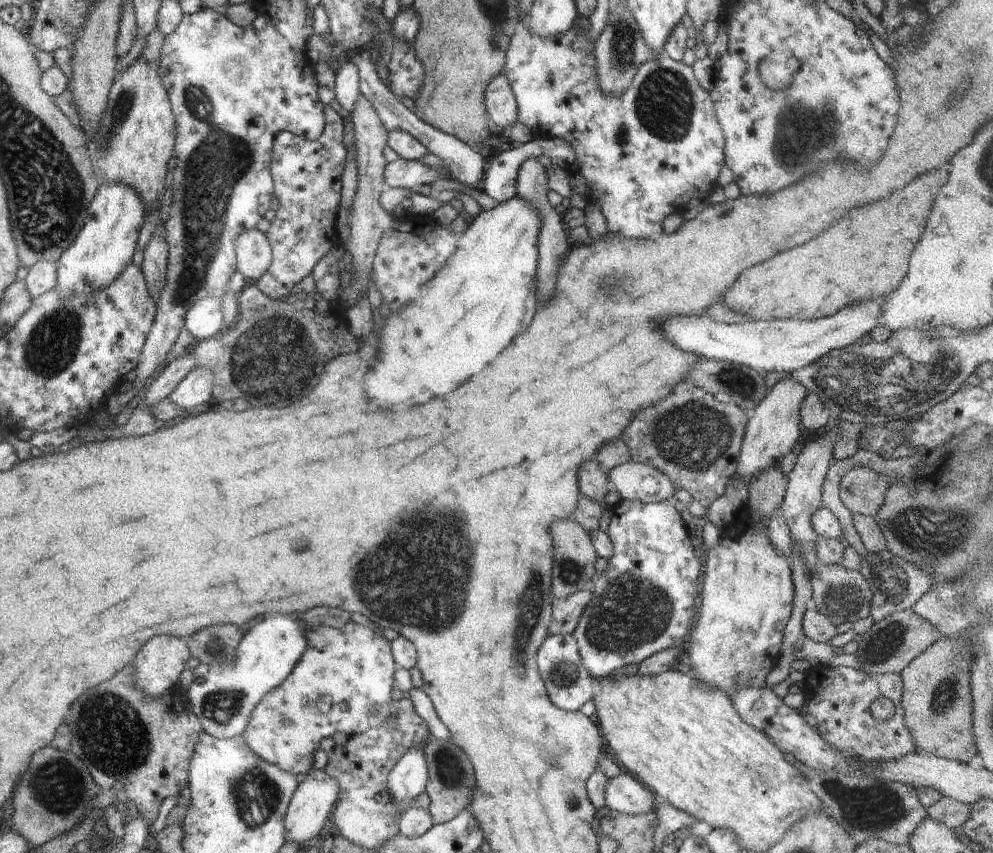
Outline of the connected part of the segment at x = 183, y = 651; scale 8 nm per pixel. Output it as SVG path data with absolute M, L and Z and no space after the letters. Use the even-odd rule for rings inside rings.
M156 636L139 650L131 668L140 686L150 698L162 699L178 685L178 678L191 657L182 638Z

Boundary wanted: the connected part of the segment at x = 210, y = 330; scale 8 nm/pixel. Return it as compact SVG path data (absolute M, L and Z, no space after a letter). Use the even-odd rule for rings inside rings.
M224 295L201 298L188 309L185 328L196 342L212 338L220 332L224 323L224 314L221 310L223 300Z

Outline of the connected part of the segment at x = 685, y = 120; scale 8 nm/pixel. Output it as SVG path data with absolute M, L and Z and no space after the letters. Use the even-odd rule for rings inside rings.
M578 16L577 20L578 22L574 24L572 29L568 30L566 34L558 34L558 36L536 36L536 34L530 34L522 24L516 27L516 32L512 35L507 50L507 61L503 73L504 76L507 76L515 94L518 107L517 121L525 124L534 138L562 138L562 140L568 142L568 146L576 154L576 160L574 160L574 165L570 169L570 175L572 177L574 174L580 174L586 178L586 184L590 187L589 193L595 197L595 203L599 205L600 212L604 215L609 234L626 240L631 238L636 240L656 240L663 233L664 218L678 212L679 208L682 208L684 204L688 204L692 199L706 199L708 194L718 186L718 174L725 165L725 138L722 126L720 126L716 116L714 103L709 92L704 90L696 80L692 67L688 66L684 61L676 62L672 60L667 54L662 54L653 60L640 64L632 84L622 94L618 96L602 94L602 90L598 86L598 76L596 76L596 56L594 56L596 42L588 38L590 20L588 17L581 16Z

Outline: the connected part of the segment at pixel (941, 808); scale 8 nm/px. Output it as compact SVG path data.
M941 796L927 808L927 816L948 828L960 832L963 824L970 818L971 805L961 803L951 796Z

